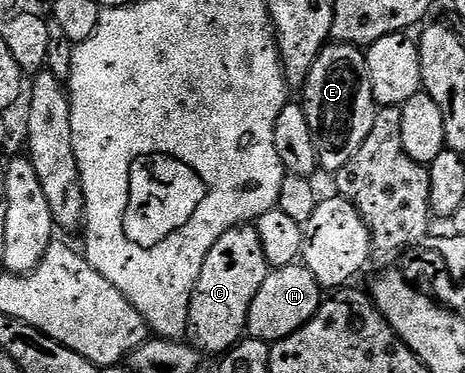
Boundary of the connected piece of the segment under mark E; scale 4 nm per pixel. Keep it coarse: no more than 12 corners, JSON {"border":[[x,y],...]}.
{"border":[[324,47],[302,88],[320,168],[340,171],[373,131],[366,54]]}

